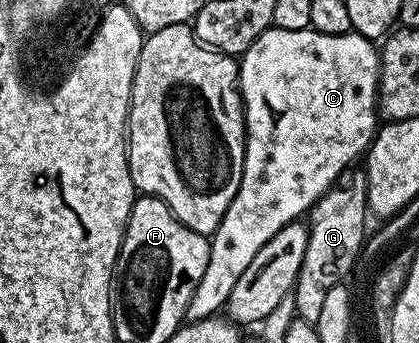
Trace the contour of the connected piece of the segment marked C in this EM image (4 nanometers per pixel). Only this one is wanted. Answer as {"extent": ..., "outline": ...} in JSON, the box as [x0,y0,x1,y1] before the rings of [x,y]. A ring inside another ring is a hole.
{"extent":[186,27,379,322],"outline":[[[272,27],[264,31],[241,54],[237,64],[239,67],[239,94],[243,97],[243,127],[245,130],[243,174],[233,203],[229,203],[217,231],[210,234],[209,263],[205,267],[205,275],[201,275],[201,283],[197,283],[197,291],[193,291],[193,299],[189,299],[186,315],[188,322],[204,321],[207,317],[216,316],[226,306],[229,295],[233,291],[233,283],[237,283],[237,279],[241,279],[241,274],[245,272],[245,267],[249,267],[253,255],[257,255],[257,251],[261,251],[261,247],[265,247],[265,243],[269,243],[269,239],[273,239],[273,235],[277,231],[284,229],[291,221],[300,220],[315,204],[315,200],[336,184],[344,171],[352,168],[358,162],[355,161],[358,157],[360,160],[366,154],[367,150],[371,148],[371,141],[377,132],[375,121],[377,122],[379,103],[379,49],[372,38],[364,37],[362,33],[352,31],[345,35],[325,35],[313,28],[301,31],[285,31]]]}

